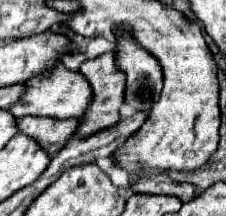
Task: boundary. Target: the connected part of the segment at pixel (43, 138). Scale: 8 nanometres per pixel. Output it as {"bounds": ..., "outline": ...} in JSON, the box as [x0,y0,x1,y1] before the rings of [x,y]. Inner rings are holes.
{"bounds":[19,117,79,157],"outline":[[[23,117],[19,119],[19,131],[25,135],[31,135],[33,139],[39,139],[41,147],[49,151],[51,157],[55,157],[67,141],[77,133],[79,119],[53,119],[53,117]]]}

